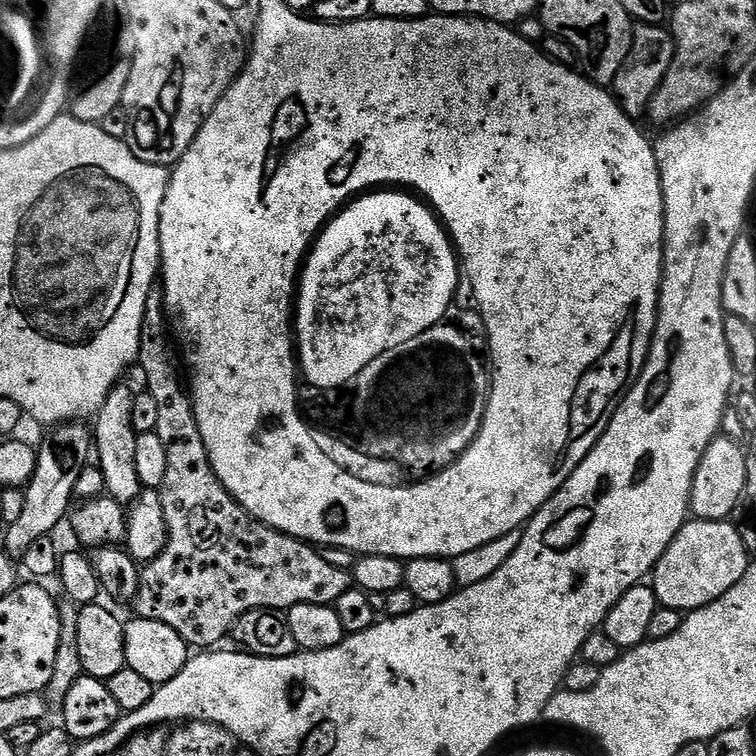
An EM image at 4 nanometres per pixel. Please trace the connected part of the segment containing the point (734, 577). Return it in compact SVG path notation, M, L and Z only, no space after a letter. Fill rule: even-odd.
M692 518L685 522L682 530L678 530L674 542L670 542L666 554L662 554L656 563L650 583L663 607L687 614L722 598L722 594L726 594L726 590L730 590L730 586L737 584L742 574L746 574L749 563L744 539L735 523Z

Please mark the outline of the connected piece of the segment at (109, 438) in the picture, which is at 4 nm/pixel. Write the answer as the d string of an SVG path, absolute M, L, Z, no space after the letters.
M124 387L113 388L100 411L95 413L94 460L102 472L104 492L111 500L116 500L127 506L134 502L134 498L138 498L142 485L138 478L138 469L134 463L134 442L138 434L134 430L134 422L130 422L130 409L134 407L132 401L134 392L133 389Z

